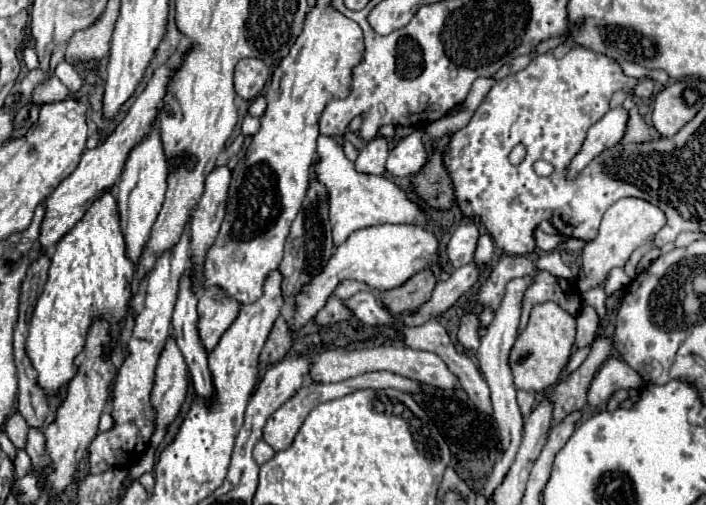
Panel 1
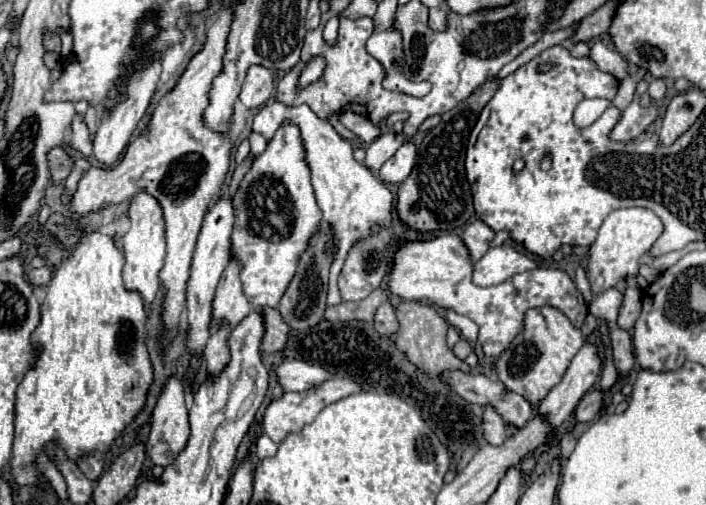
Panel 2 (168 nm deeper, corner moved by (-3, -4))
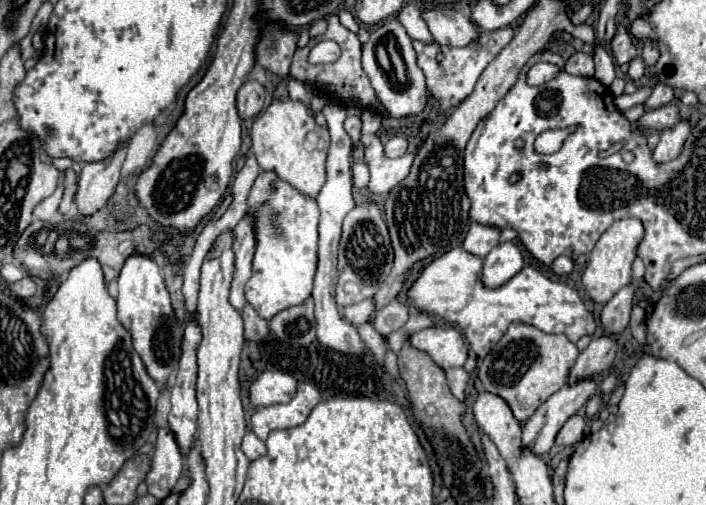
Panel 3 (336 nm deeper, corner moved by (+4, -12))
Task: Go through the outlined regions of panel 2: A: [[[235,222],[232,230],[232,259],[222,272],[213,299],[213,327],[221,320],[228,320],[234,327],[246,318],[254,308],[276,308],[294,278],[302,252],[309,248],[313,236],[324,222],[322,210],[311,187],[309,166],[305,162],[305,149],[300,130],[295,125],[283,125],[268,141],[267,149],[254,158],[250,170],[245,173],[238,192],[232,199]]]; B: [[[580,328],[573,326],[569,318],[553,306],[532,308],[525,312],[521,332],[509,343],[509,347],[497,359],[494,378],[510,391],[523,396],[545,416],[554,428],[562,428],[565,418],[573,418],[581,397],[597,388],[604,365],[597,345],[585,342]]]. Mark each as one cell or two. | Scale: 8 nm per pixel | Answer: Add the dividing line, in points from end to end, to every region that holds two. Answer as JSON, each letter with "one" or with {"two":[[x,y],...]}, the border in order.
{"A":{"two":[[232,257],[237,257],[240,260],[239,279],[241,287],[244,296],[254,307]]},"B":{"two":[[585,342],[570,360],[561,379],[536,407]]}}

